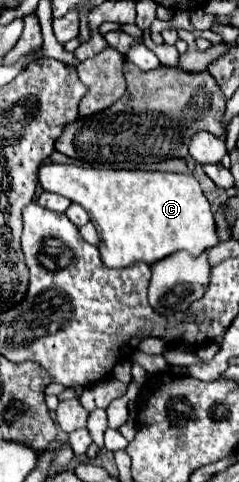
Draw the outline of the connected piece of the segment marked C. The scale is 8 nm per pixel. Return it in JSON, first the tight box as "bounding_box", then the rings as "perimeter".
{"bounding_box":[38,157,219,267],"perimeter":[[[49,157],[38,171],[38,182],[45,191],[59,193],[89,211],[90,221],[99,231],[99,245],[105,245],[98,249],[107,267],[127,267],[137,261],[151,265],[175,251],[189,251],[193,257],[199,257],[219,243],[209,201],[191,173],[111,169],[99,163],[88,164],[84,167],[53,163]]]}

